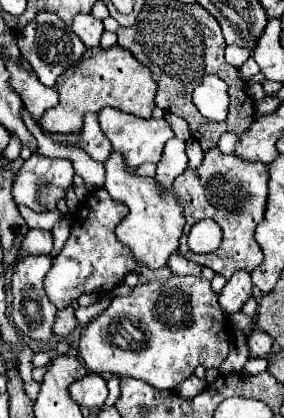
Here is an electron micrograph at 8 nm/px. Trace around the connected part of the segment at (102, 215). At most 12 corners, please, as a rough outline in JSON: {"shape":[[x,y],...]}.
{"shape":[[89,192],[53,258],[45,294],[67,308],[111,292],[131,270],[149,270],[115,236],[123,202]]}

